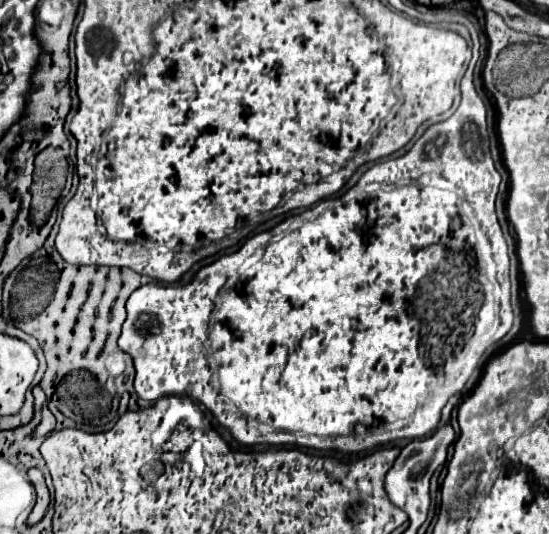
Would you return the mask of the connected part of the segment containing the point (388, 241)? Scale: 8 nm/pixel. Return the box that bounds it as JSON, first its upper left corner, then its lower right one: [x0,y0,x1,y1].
[118,42,512,454]

